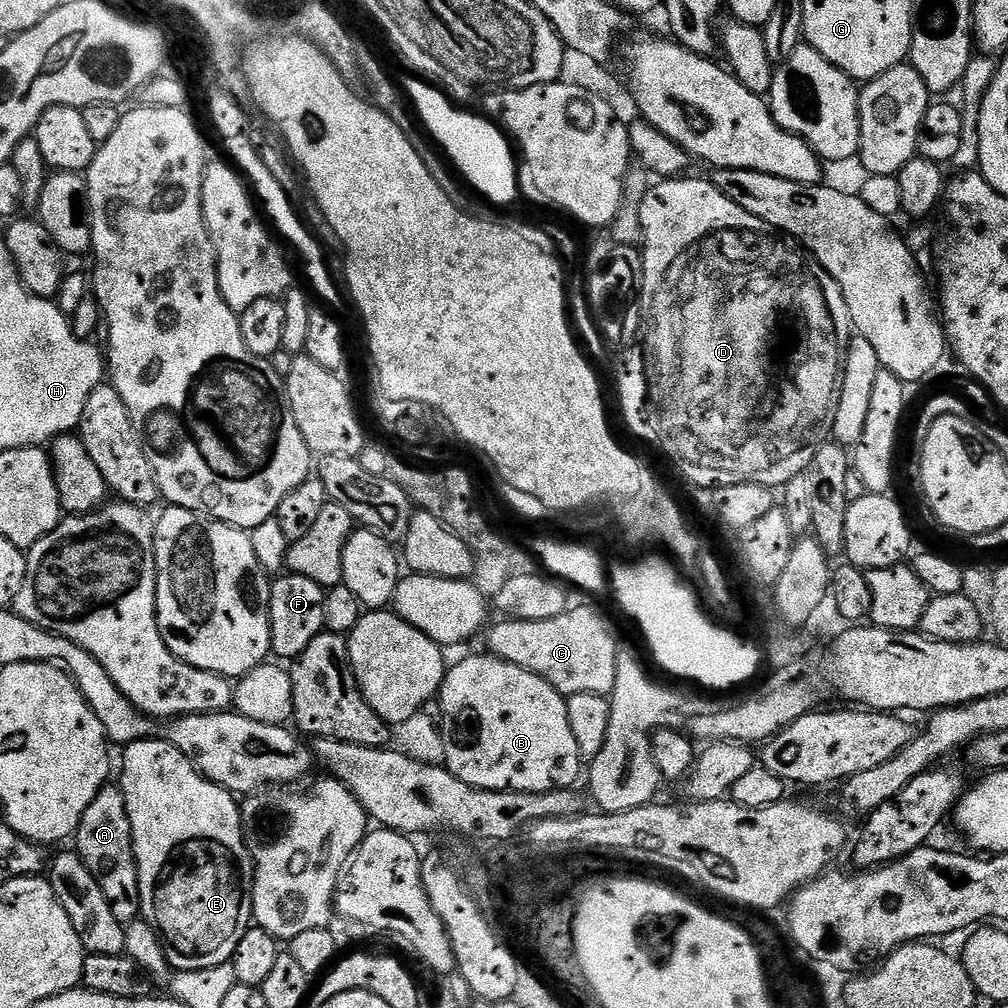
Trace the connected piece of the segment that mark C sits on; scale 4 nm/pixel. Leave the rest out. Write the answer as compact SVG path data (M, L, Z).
M569 607L567 612L558 614L558 618L545 620L513 620L504 618L501 624L493 623L487 629L487 651L499 660L510 662L514 666L522 666L522 670L530 670L538 674L550 686L554 686L560 695L567 698L574 694L598 694L611 697L616 681L616 653L618 643L616 636L608 629L608 624L592 608Z

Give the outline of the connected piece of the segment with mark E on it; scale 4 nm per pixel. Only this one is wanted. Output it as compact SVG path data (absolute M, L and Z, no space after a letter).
M163 738L139 740L127 745L123 752L124 769L120 772L118 787L124 796L126 814L130 818L130 826L132 827L132 845L136 855L136 869L140 883L141 917L160 936L169 965L176 972L206 970L210 966L227 964L238 950L238 942L242 942L242 938L254 924L252 919L252 887L254 886L256 867L252 864L248 842L244 839L244 819L240 816L240 804L237 797L221 784L215 784L212 780L206 779L186 758L186 754L182 754L182 750L178 750L169 740Z

